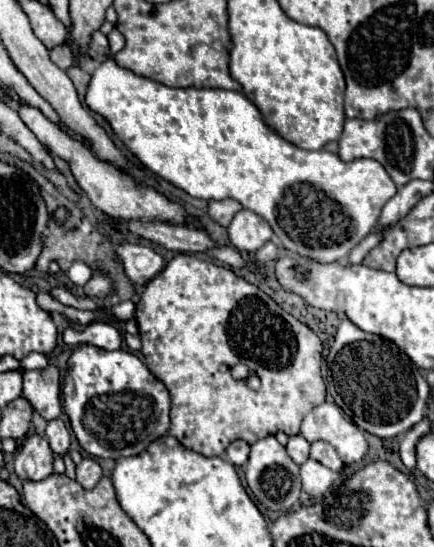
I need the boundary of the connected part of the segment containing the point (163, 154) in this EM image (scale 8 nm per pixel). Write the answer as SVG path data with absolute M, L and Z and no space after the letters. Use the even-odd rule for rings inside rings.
M109 58L93 72L85 102L93 112L101 114L111 124L121 142L149 170L195 198L233 198L241 202L243 208L257 212L269 222L289 252L309 256L313 260L345 260L343 256L349 256L349 252L375 228L381 208L397 192L395 182L377 160L357 158L343 162L333 152L307 152L289 144L263 122L257 106L241 92L221 88L169 88L155 80L137 76Z

